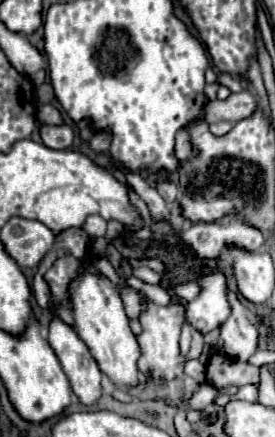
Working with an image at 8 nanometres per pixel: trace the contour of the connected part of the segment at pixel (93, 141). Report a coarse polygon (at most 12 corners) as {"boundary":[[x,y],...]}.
{"boundary":[[97,133],[90,139],[89,146],[96,153],[110,146],[110,136]]}

